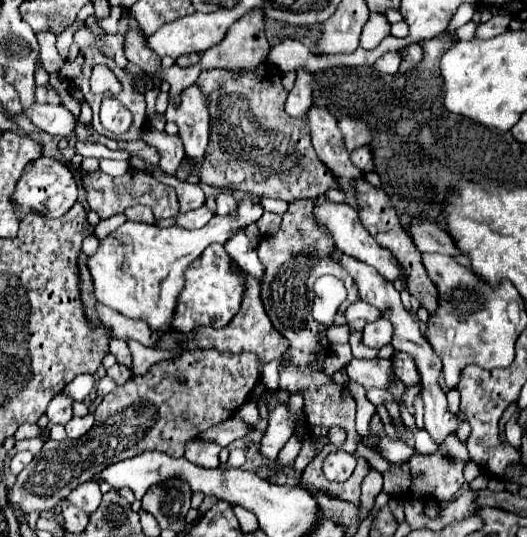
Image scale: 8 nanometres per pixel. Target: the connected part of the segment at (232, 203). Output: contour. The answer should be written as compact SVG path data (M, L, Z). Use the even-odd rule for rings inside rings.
M219 195L215 201L217 201L217 215L225 217L237 209L237 201L231 195Z

